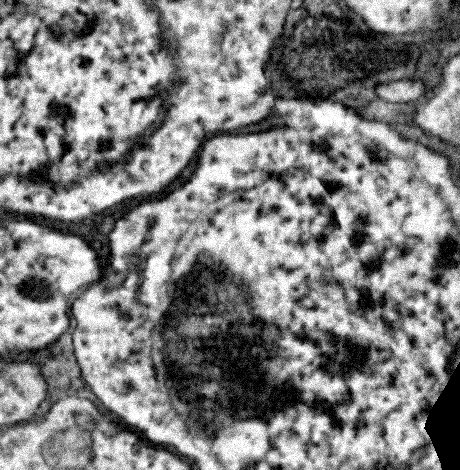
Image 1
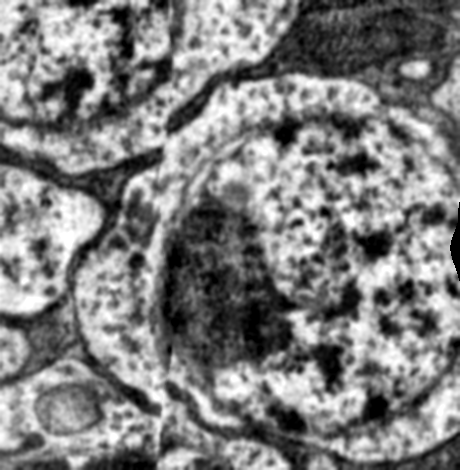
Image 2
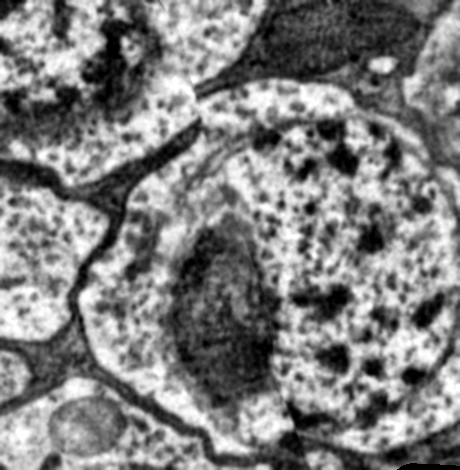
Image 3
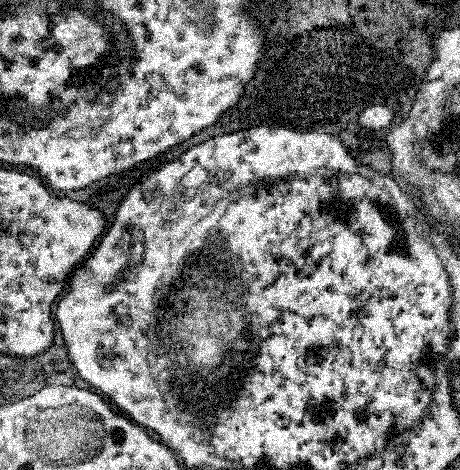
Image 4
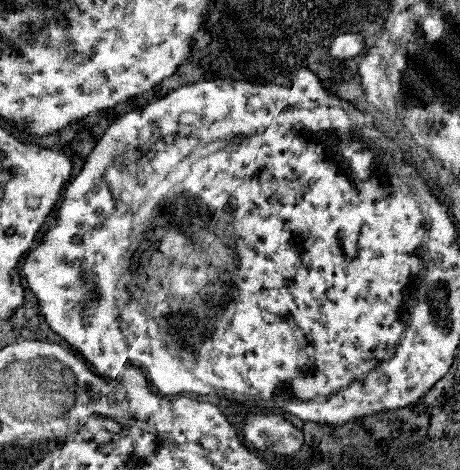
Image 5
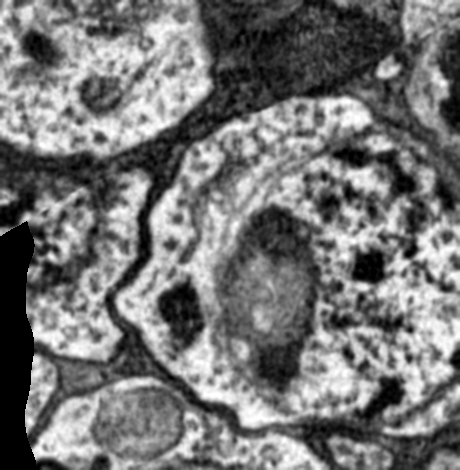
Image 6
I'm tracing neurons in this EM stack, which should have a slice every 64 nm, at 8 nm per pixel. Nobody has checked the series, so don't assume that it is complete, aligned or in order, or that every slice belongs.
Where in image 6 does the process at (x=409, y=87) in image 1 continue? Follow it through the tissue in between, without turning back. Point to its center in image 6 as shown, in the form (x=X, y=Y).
(x=391, y=66)

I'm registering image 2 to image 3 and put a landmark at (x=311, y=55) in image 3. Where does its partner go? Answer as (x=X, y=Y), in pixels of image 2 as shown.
(x=334, y=56)

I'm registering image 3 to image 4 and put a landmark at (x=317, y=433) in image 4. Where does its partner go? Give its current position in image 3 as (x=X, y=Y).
(x=331, y=383)

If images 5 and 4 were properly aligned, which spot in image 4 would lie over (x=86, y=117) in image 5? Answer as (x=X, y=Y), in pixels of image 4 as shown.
(x=121, y=165)

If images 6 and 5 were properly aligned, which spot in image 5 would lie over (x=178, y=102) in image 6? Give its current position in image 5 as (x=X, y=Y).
(x=140, y=66)

